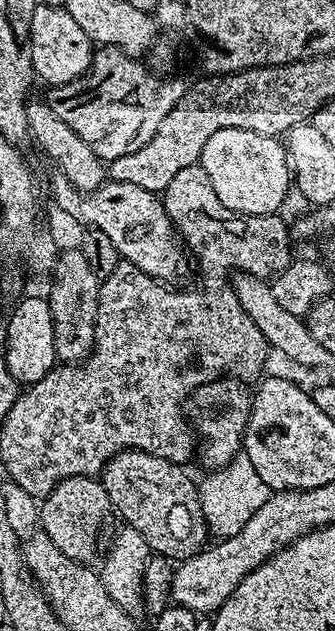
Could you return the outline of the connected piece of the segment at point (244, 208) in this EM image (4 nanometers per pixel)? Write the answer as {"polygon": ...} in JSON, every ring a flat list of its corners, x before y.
{"polygon":[[219,128,219,132,203,144,199,164,215,187,215,196,240,214,276,214,289,194,289,186,291,190,291,167,284,145,277,138,259,132]]}

